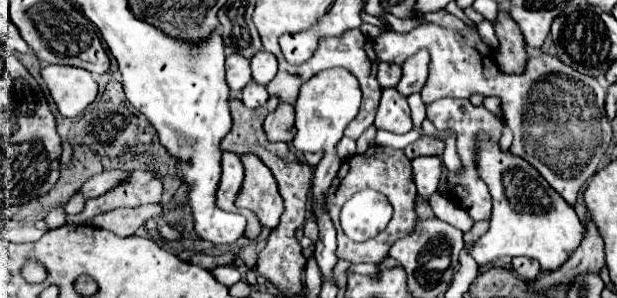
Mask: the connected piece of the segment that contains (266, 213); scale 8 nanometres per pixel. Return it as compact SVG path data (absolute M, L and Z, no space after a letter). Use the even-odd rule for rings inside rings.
M244 155L242 163L246 169L246 177L236 199L236 207L254 211L262 227L274 229L284 211L276 179L256 155Z

